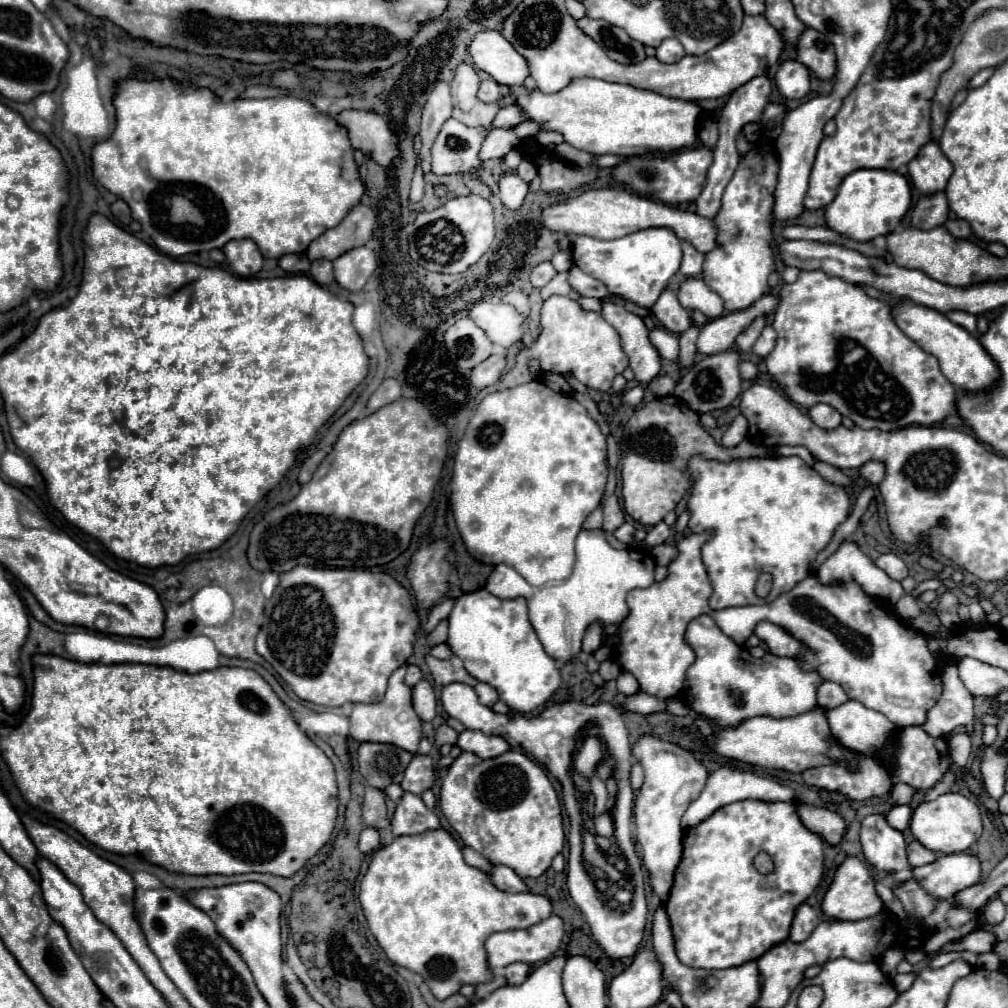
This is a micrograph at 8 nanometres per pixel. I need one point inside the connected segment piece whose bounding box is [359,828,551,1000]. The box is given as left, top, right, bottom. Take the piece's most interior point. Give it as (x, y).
(431, 913)

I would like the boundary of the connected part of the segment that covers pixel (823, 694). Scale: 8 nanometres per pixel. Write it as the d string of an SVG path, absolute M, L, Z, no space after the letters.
M821 682L817 688L817 700L849 700L849 696L843 692L843 688L835 682Z

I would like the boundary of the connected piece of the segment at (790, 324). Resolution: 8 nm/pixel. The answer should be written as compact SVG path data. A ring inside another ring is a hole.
M811 270L801 271L798 279L793 284L784 284L780 293L780 303L773 314L773 328L777 332L777 344L775 348L771 350L769 356L765 356L765 364L767 364L767 372L771 376L775 376L777 384L781 386L781 390L787 394L789 400L793 400L795 404L803 406L803 408L809 408L813 404L829 404L833 406L835 410L839 410L843 416L851 418L857 426L861 428L879 428L879 430L899 430L899 428L905 428L905 426L913 426L913 424L919 424L919 426L933 426L933 424L939 424L943 422L949 414L955 414L955 386L941 374L939 370L939 362L935 356L927 354L923 348L919 348L911 338L907 338L899 326L895 324L895 320L891 318L891 308L883 302L883 300L877 300L877 298L869 298L865 294L865 290L857 284L851 284L851 282L845 282L841 278L835 278L835 276L827 276L823 270ZM849 358L855 358L855 378L847 376L847 362Z

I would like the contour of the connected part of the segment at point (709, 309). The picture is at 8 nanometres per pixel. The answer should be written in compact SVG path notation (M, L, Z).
M687 278L677 290L677 298L685 308L701 310L709 320L723 314L723 300L699 278Z

